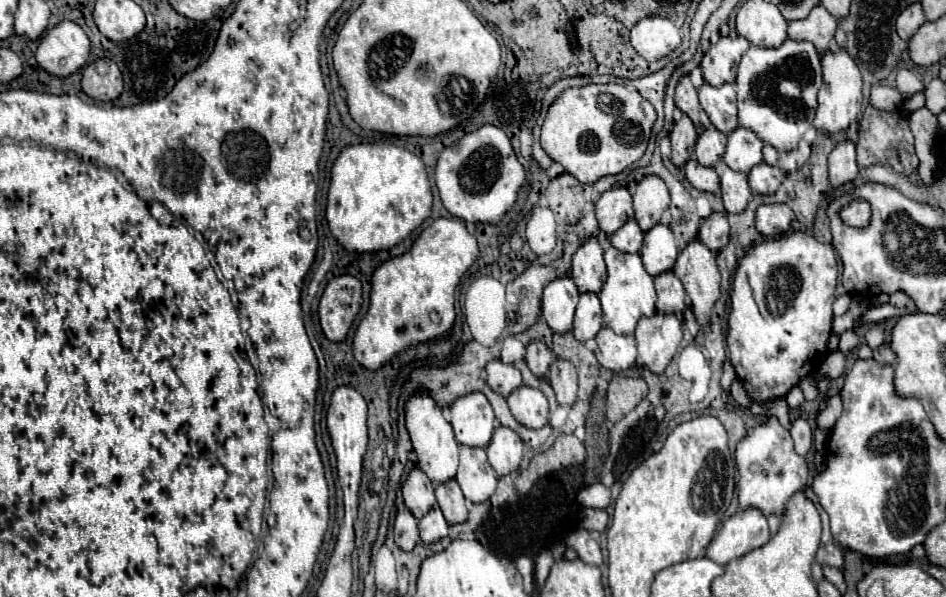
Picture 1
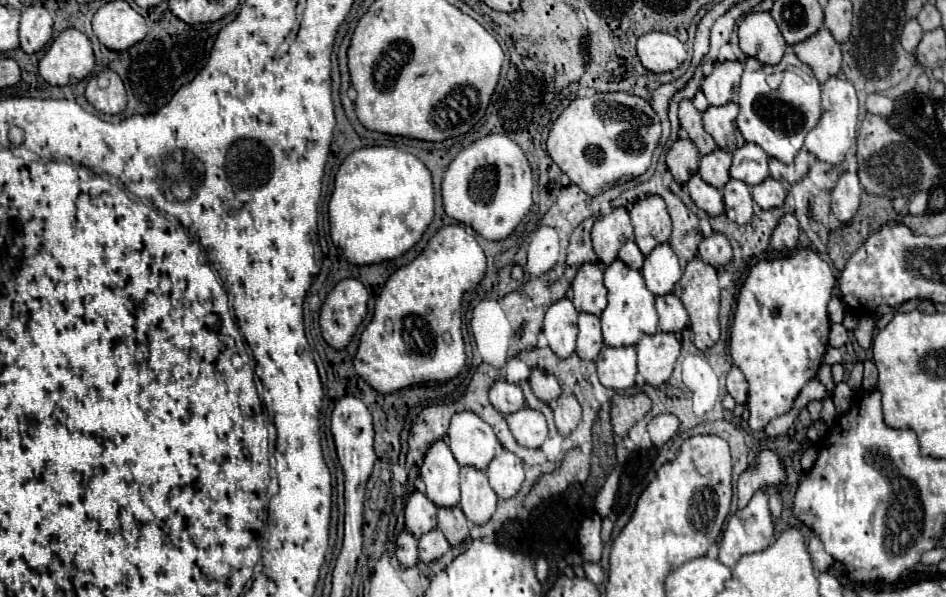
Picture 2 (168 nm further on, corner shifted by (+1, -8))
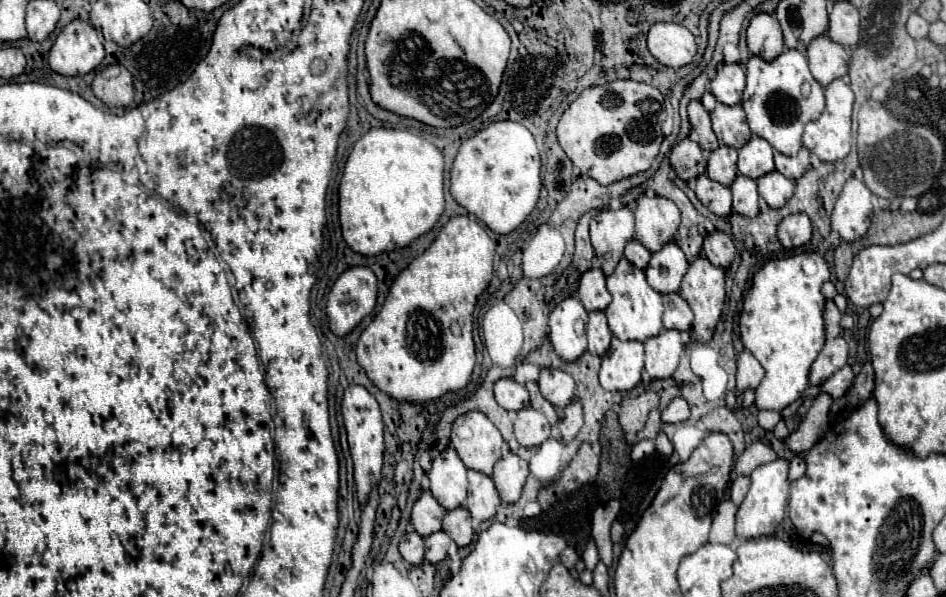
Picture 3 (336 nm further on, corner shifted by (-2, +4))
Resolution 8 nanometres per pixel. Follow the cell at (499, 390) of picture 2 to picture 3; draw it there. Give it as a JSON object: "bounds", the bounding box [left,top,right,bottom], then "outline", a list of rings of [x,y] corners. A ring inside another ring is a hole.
{"bounds":[493,378,529,412],"outline":[[[501,378],[493,386],[495,400],[507,408],[509,412],[517,412],[519,408],[529,406],[529,392],[523,384],[515,382],[513,378]]]}

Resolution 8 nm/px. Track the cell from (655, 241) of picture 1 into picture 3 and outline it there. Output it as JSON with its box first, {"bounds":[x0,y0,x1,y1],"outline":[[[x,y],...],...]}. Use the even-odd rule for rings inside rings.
{"bounds":[645,240,689,294],"outline":[[[671,240],[659,252],[651,254],[651,260],[645,268],[647,282],[661,294],[677,292],[689,264],[683,250]]]}

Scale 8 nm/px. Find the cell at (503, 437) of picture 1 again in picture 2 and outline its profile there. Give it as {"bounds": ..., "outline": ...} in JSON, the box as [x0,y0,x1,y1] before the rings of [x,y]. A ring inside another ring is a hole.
{"bounds":[486,448,524,500],"outline":[[[502,448],[486,468],[486,476],[496,496],[500,500],[506,500],[520,492],[524,482],[524,464],[516,454]]]}

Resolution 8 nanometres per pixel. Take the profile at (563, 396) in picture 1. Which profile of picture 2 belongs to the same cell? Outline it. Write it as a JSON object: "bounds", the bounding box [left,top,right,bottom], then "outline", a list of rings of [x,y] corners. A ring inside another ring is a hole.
{"bounds":[554,394,582,436],"outline":[[[562,394],[554,402],[554,422],[562,436],[568,436],[578,426],[580,416],[582,416],[582,408],[574,396]]]}

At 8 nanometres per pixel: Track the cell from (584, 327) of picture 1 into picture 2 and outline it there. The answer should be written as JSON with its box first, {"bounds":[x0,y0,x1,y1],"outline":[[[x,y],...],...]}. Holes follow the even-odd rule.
{"bounds":[576,314,604,360],"outline":[[[580,314],[578,316],[576,354],[582,360],[596,360],[602,346],[604,346],[604,340],[602,340],[602,332],[600,332],[600,318],[594,314]]]}

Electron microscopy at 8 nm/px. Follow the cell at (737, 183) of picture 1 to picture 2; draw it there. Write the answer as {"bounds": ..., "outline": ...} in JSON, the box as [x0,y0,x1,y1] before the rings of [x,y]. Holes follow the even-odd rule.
{"bounds":[722,180,754,224],"outline":[[[730,180],[722,188],[722,194],[724,194],[724,204],[726,204],[726,216],[736,224],[748,224],[748,220],[754,214],[750,188],[740,180]]]}

